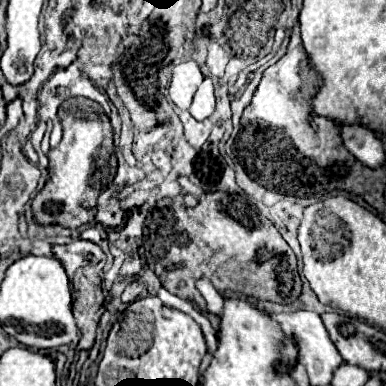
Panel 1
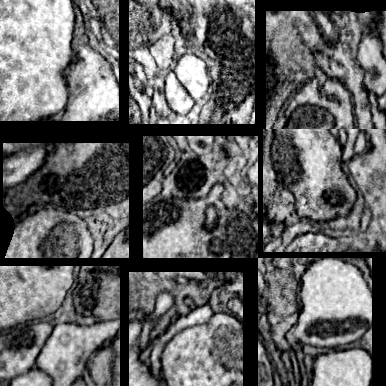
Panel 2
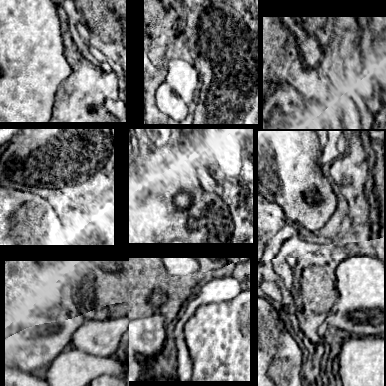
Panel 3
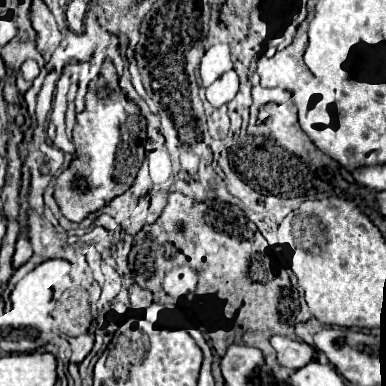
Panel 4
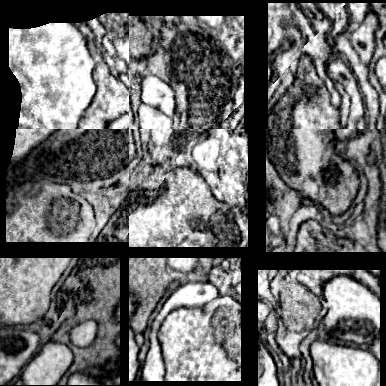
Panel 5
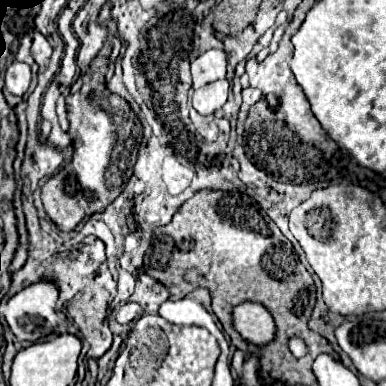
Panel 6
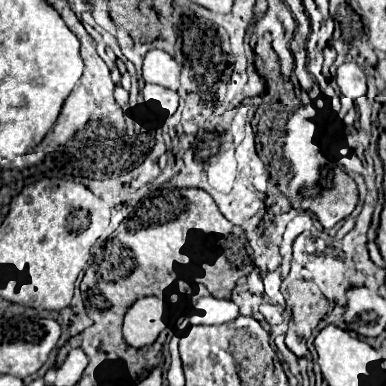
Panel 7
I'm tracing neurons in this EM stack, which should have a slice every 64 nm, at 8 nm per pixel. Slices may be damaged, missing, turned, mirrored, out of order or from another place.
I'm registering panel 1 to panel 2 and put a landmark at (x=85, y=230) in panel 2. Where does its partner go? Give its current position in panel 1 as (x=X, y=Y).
(x=302, y=216)

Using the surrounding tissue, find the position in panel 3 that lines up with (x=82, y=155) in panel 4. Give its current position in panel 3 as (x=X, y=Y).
(x=308, y=164)

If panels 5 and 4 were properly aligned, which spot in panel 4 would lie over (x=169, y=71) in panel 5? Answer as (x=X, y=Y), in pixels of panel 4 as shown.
(x=208, y=37)

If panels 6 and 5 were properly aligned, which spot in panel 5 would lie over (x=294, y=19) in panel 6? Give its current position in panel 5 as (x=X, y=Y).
(x=93, y=42)

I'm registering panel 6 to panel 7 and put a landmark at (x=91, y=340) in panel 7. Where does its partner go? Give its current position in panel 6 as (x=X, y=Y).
(x=308, y=344)

